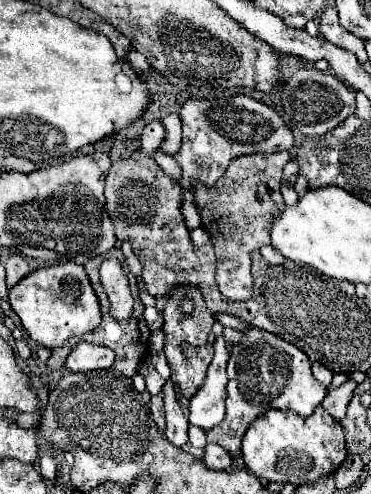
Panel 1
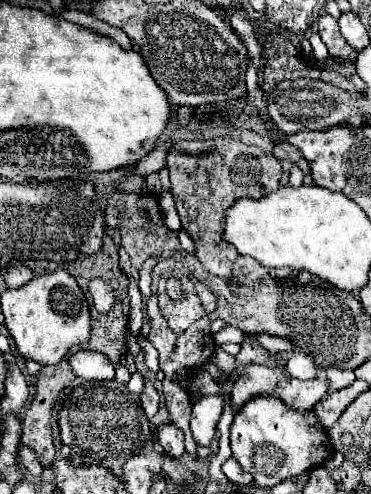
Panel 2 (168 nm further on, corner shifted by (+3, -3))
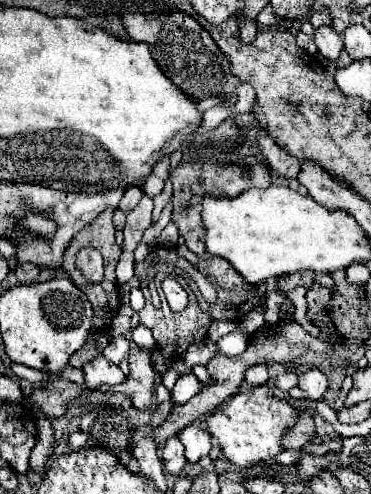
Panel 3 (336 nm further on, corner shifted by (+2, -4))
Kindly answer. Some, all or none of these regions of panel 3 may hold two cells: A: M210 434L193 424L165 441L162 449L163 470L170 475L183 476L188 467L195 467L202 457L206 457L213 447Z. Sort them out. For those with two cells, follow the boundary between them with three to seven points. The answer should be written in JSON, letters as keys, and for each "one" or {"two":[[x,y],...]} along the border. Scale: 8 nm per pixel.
{"A":{"two":[[177,436],[176,438],[183,446],[183,456],[188,466]]}}

